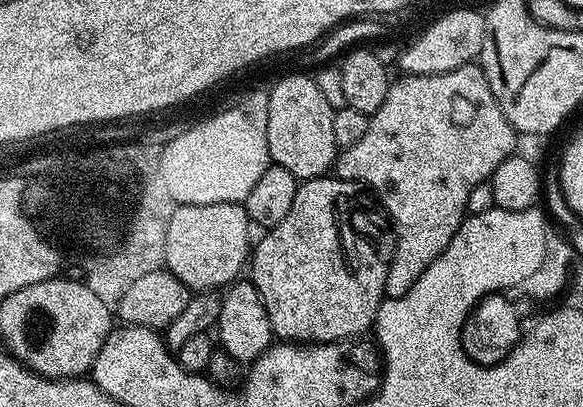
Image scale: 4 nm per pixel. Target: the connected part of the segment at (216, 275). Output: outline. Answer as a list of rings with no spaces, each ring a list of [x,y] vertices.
[[[179,204],[168,225],[165,267],[195,293],[225,289],[243,275],[252,252],[252,225],[242,204]]]

